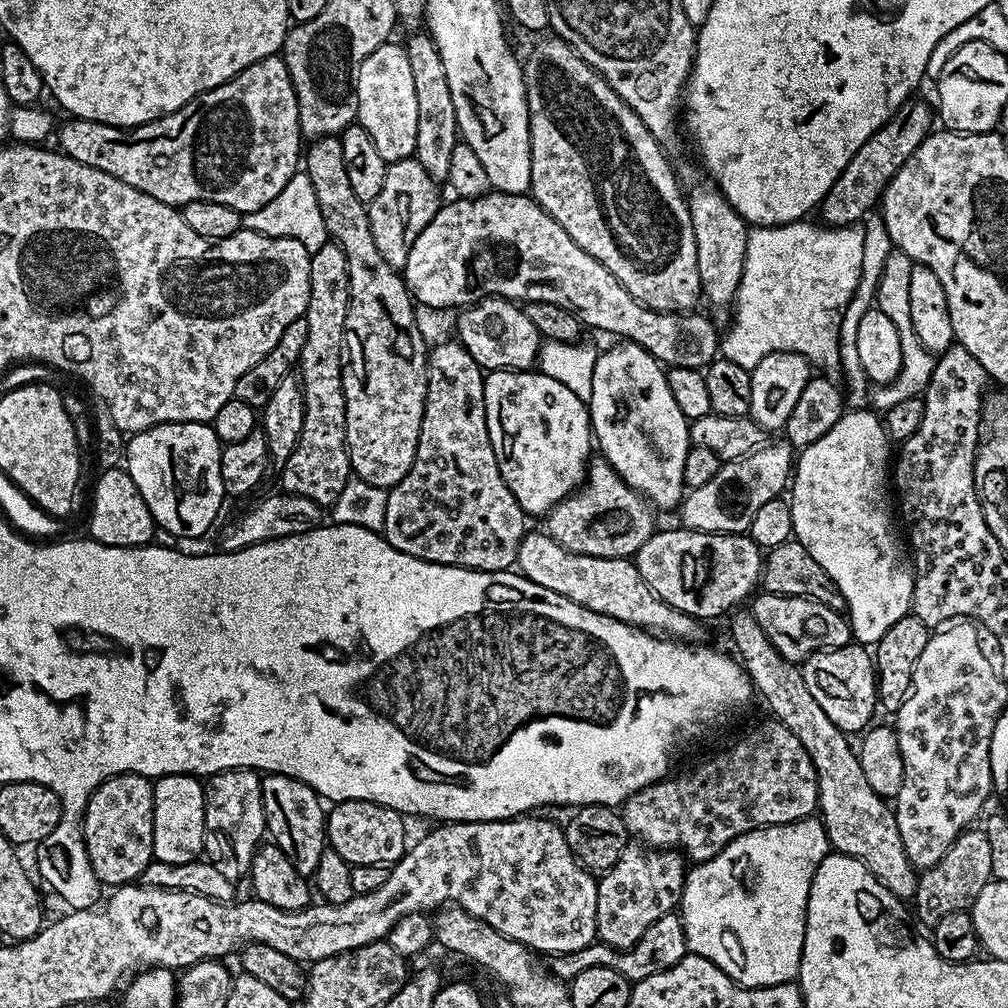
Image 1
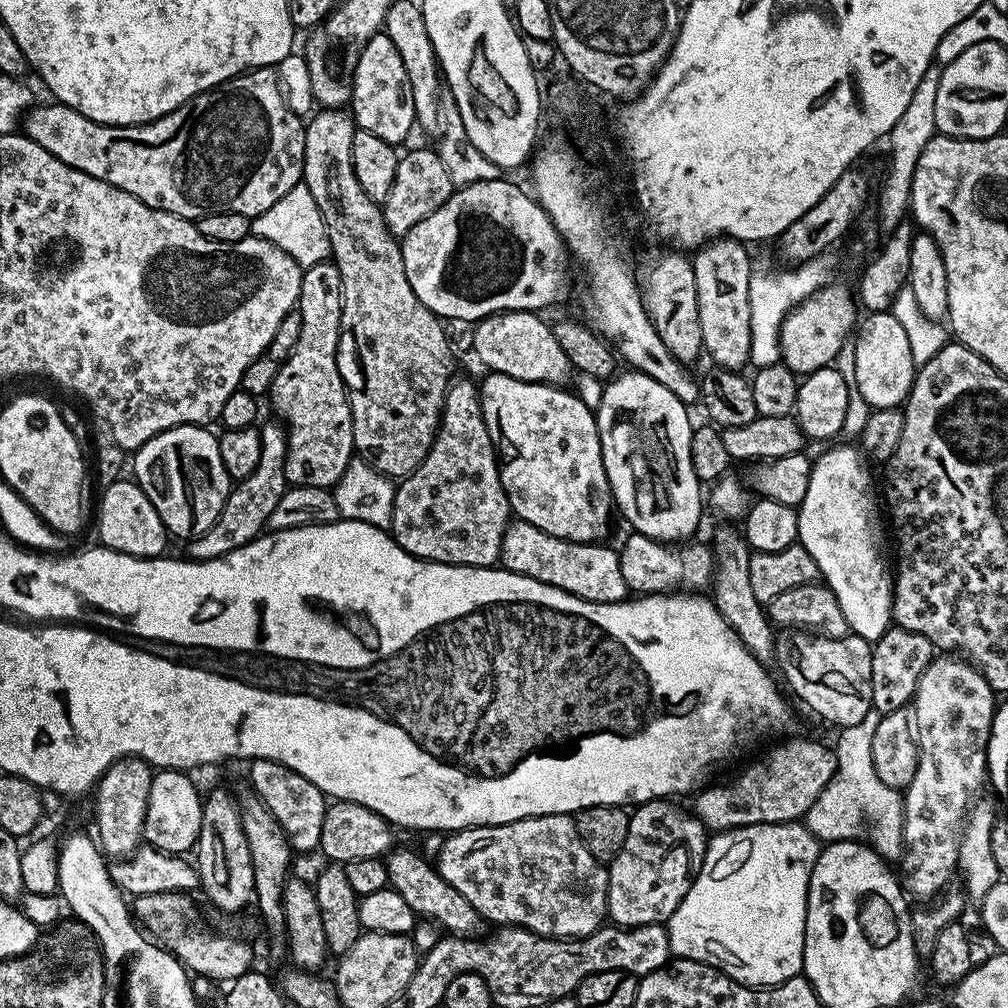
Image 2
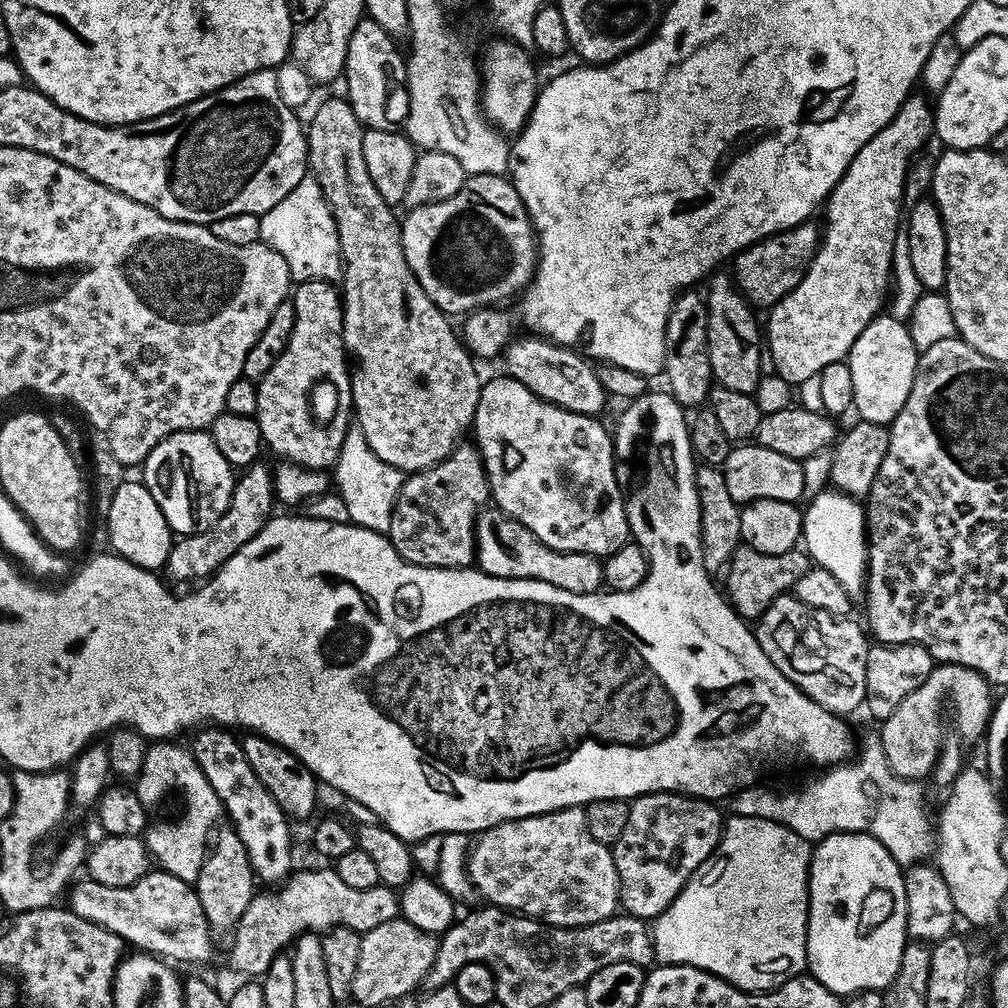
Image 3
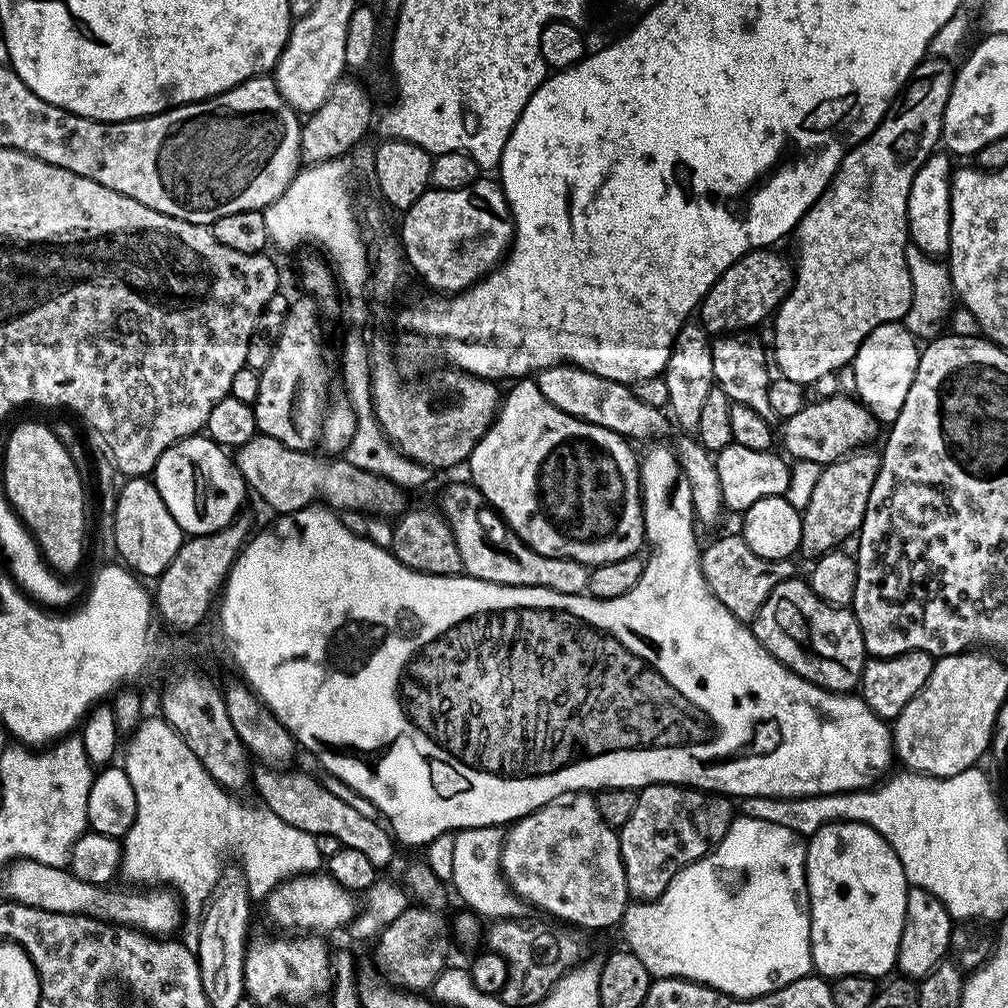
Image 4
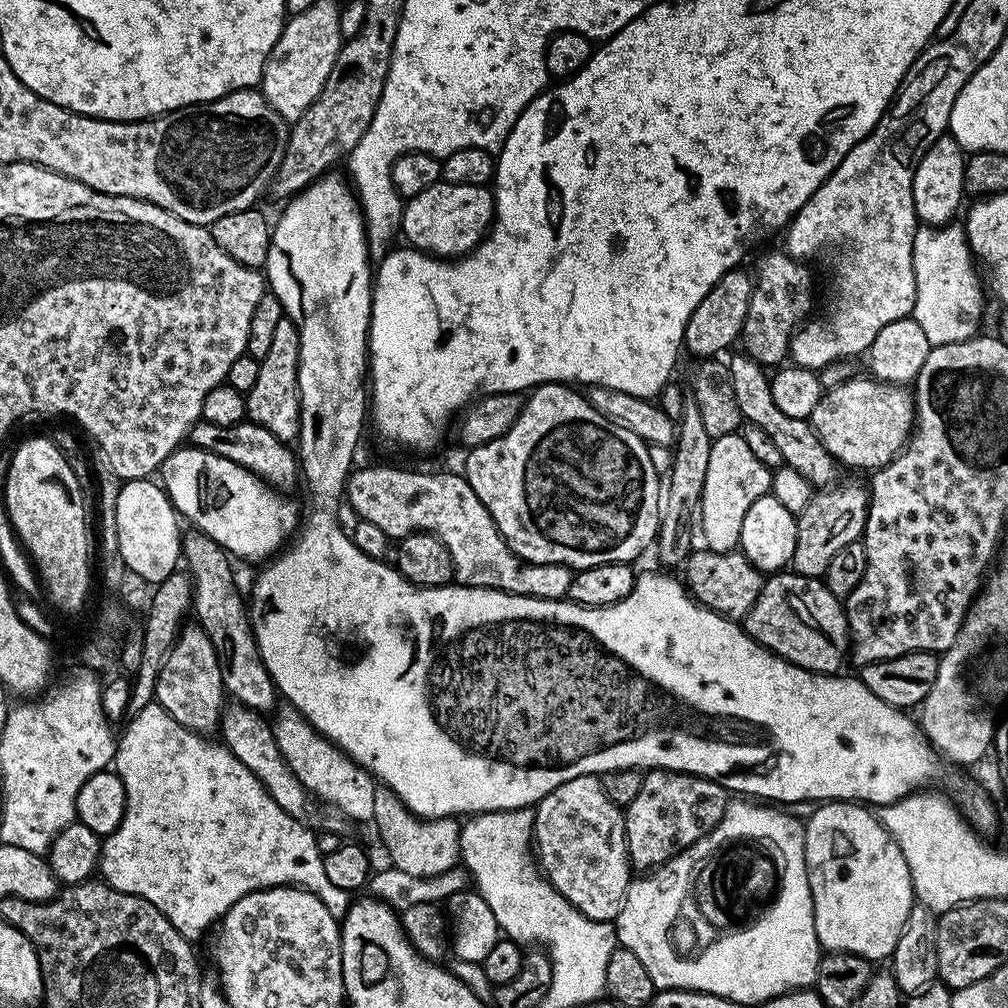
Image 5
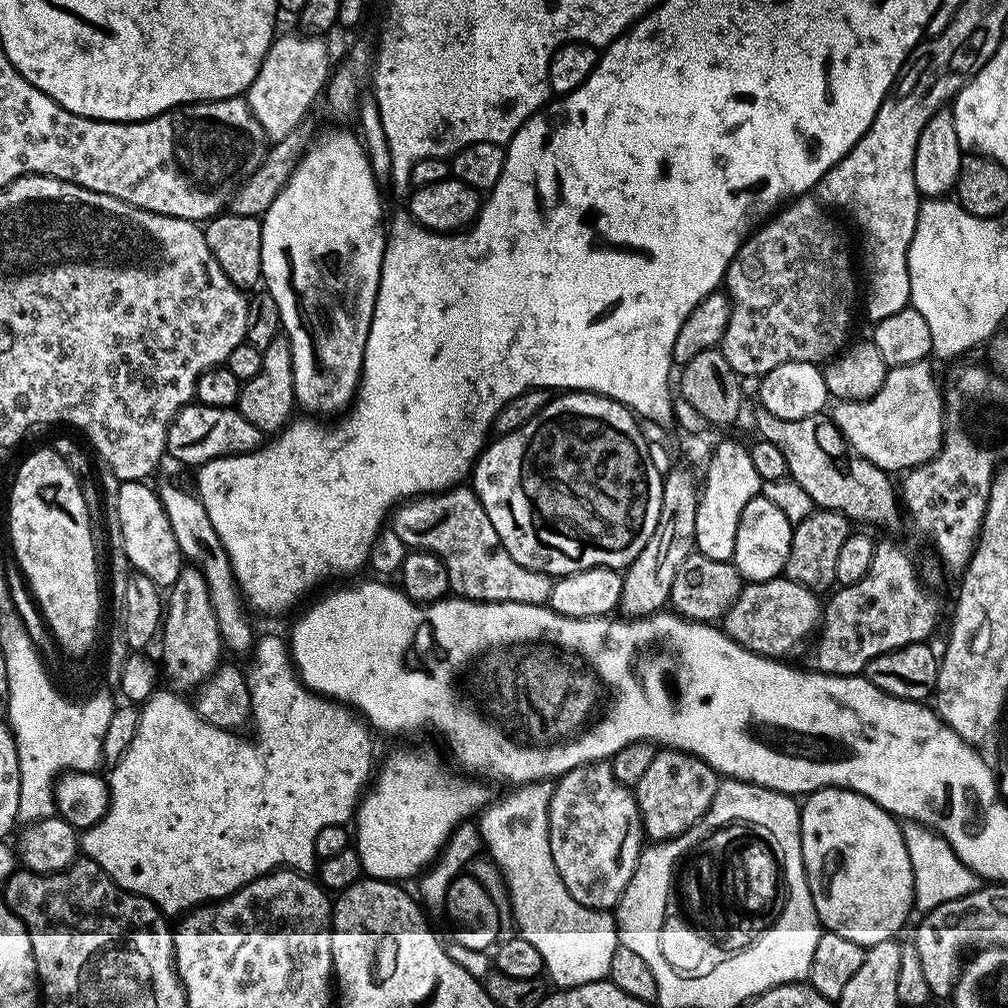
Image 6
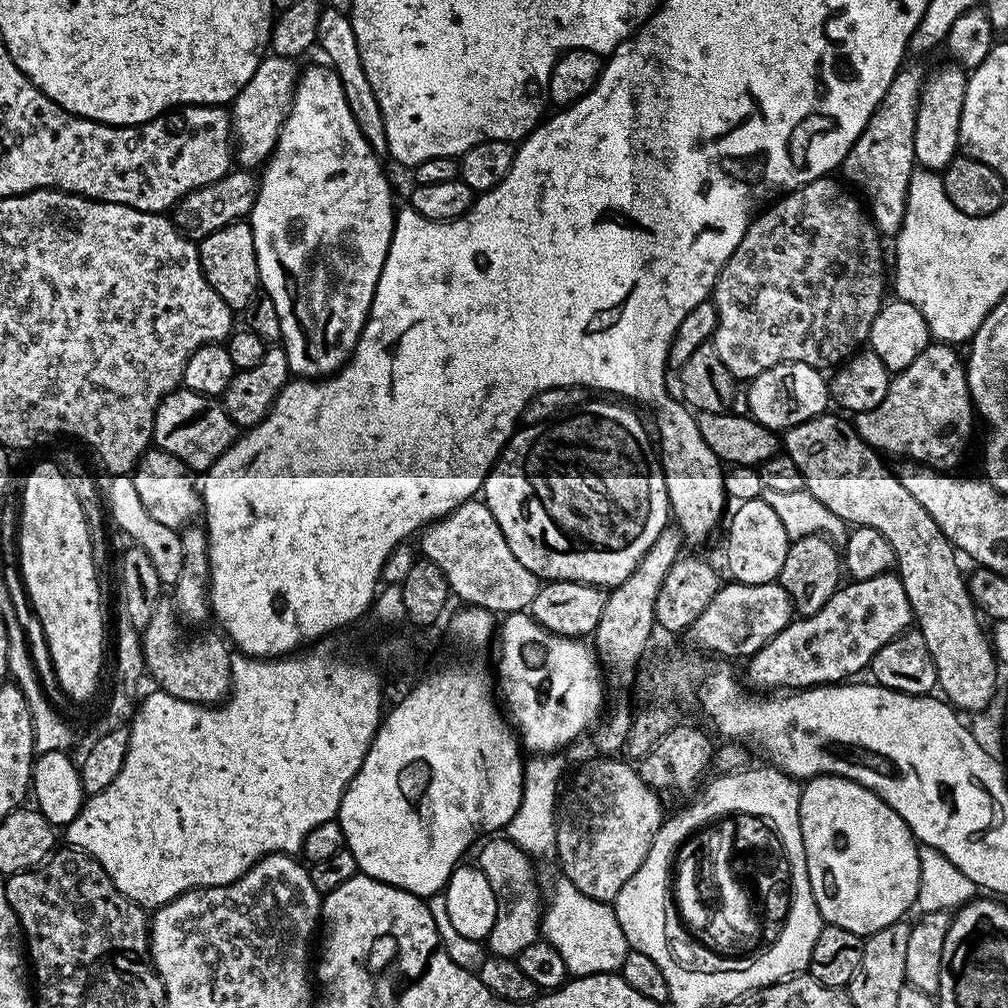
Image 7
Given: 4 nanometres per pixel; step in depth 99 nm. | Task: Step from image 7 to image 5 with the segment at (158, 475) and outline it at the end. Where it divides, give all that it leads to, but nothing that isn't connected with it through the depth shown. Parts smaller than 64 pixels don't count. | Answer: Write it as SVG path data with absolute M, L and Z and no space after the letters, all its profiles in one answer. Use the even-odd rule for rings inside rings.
M188 530L182 536L182 560L185 565L188 563L186 571L192 577L191 611L194 613L195 623L208 635L218 654L225 693L235 703L245 704L259 714L268 714L268 711L271 713L277 707L276 684L270 673L264 669L256 645L256 635L252 633L250 612L246 607L245 597L244 600L240 597L240 588L236 585L235 574L232 573L233 561L229 553L205 532Z

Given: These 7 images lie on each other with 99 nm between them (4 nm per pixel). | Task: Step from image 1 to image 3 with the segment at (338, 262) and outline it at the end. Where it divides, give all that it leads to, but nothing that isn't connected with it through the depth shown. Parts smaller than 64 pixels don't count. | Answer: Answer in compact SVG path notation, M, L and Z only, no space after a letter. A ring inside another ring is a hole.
M302 280L295 285L290 299L294 306L294 334L290 334L290 342L286 342L282 358L270 366L270 374L257 383L258 410L255 418L267 451L277 452L290 464L328 470L336 463L338 450L342 450L342 438L346 438L354 416L350 364L344 350L342 292L331 280Z

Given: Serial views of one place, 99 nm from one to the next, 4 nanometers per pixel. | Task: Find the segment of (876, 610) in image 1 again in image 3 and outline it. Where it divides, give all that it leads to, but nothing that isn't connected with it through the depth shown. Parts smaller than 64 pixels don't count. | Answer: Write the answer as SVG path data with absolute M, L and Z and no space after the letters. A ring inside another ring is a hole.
M825 490L805 507L802 512L802 544L806 549L811 563L818 568L830 570L838 582L842 582L844 589L854 598L861 595L866 583L868 571L868 538L866 535L866 508L857 497L848 496L845 492Z

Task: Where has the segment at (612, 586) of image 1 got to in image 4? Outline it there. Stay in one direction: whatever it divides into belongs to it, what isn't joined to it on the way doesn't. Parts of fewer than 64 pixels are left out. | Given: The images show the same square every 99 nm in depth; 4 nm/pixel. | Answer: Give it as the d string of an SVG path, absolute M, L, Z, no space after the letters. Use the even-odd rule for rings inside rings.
M471 483L452 484L440 496L438 507L454 534L462 556L463 575L506 586L549 588L562 594L581 595L588 587L589 569L570 558L543 556L522 542L508 528L500 513Z

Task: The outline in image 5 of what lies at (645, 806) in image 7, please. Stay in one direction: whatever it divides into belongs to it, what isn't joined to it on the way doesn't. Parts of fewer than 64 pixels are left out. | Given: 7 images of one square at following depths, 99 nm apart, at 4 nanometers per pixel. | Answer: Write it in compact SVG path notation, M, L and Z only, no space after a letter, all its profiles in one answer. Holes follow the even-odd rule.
M579 776L562 782L541 798L534 811L534 852L544 879L586 918L615 921L630 883L628 843L623 811L606 798L600 776Z

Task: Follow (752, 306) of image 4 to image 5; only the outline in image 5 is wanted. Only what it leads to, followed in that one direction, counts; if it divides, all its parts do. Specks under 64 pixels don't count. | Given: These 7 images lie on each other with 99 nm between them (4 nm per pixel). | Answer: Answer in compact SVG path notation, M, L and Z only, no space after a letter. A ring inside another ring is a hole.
M737 266L722 274L722 278L714 282L710 294L706 294L706 298L702 298L698 306L694 306L684 331L682 348L687 355L689 352L690 355L696 356L695 358L716 358L724 354L720 352L726 351L732 343L735 345L739 341L746 314L750 310L754 283L753 277L749 273L747 276L742 269L743 267Z

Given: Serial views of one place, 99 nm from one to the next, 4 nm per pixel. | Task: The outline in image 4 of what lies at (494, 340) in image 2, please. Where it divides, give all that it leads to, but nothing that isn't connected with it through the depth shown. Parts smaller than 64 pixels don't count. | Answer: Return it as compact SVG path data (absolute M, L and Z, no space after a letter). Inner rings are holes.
M555 364L535 373L534 379L541 394L551 404L558 406L558 410L594 426L616 432L629 441L664 438L668 432L668 424L670 428L670 416L665 409L646 406L646 402L642 402L642 398L638 398L629 385L602 378L585 368L573 364Z

